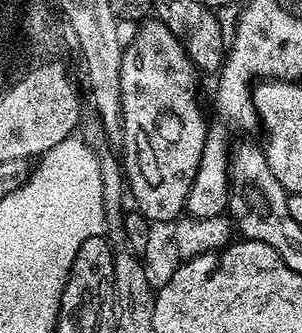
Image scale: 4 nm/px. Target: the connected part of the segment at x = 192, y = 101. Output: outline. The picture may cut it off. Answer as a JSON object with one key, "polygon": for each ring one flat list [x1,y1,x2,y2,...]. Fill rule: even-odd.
{"polygon":[[149,18,139,25,140,28,136,32,136,37,132,43,125,47,125,52,128,54,128,59,122,62,122,70,120,71,120,123,122,125,122,141,124,140,124,156,122,155,123,175,127,180,127,189,129,190,131,199,132,196,136,202,137,211,143,213,151,222,168,222,175,221,185,209,188,201,190,186,196,180,196,171,200,169,200,159,204,153,204,143,210,131,210,125,204,121,204,112,200,109,200,104,196,101,196,80,192,77,194,73,194,65,188,56,188,51,184,49,183,43,178,39,169,28,155,18]]}

